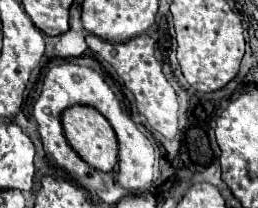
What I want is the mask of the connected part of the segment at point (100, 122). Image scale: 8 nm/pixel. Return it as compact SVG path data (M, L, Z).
M71 106L61 118L69 146L95 170L111 172L117 164L117 136L111 124L91 106Z

